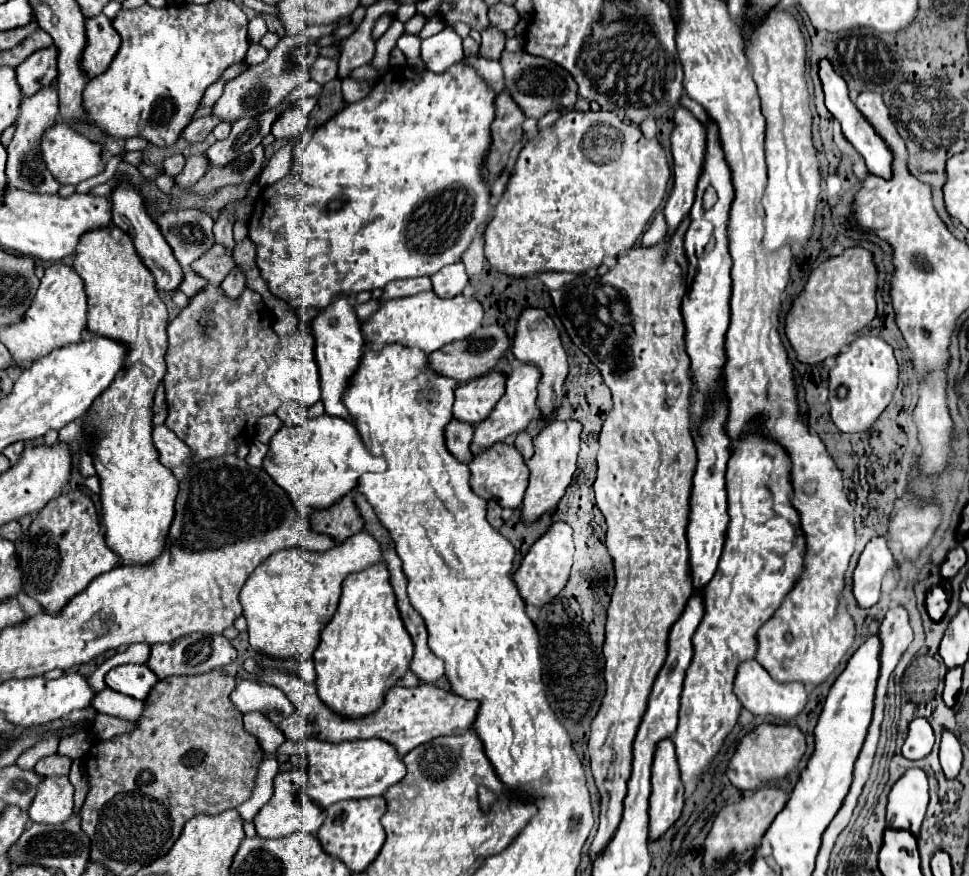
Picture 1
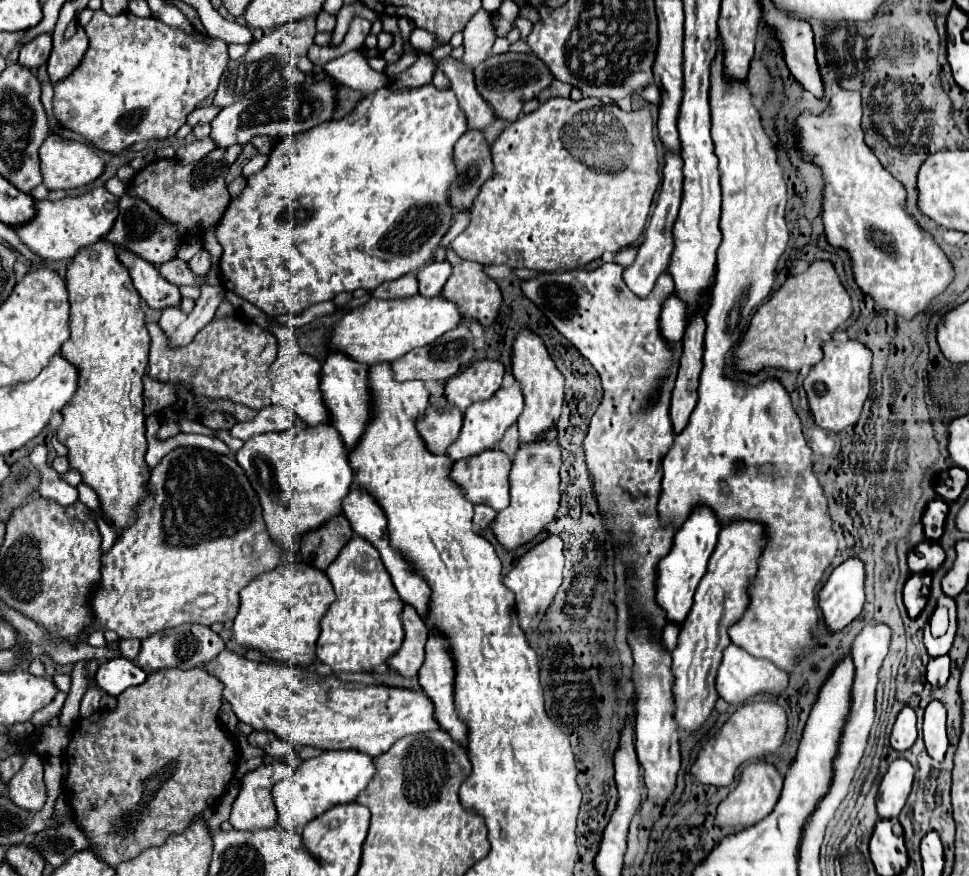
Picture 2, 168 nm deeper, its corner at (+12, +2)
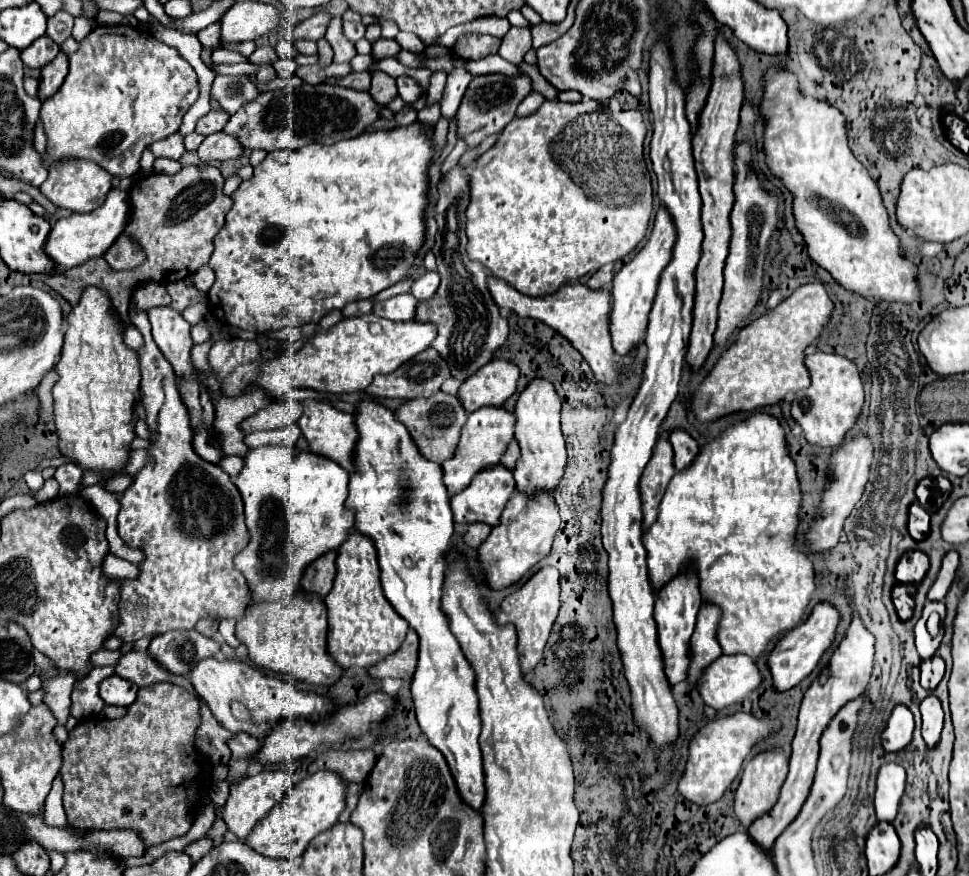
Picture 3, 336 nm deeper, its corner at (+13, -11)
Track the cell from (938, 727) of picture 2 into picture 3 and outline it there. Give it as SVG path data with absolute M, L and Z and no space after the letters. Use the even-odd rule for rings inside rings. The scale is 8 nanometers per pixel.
M928 695L920 705L920 713L922 713L922 737L924 737L926 745L930 749L934 749L940 741L940 733L942 733L942 725L944 725L944 711L942 711L938 697Z

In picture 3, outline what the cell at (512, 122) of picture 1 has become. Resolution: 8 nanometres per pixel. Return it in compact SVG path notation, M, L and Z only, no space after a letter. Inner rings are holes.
M462 165L452 167L438 183L438 201L434 207L434 219L438 221L438 233L434 243L434 255L438 263L438 273L442 285L438 293L418 305L416 319L430 321L438 325L438 337L434 339L434 349L446 357L452 377L464 381L476 373L482 365L492 359L492 351L498 349L508 337L508 321L500 315L488 291L488 271L482 263L470 261L466 257L466 207L470 201L470 179Z

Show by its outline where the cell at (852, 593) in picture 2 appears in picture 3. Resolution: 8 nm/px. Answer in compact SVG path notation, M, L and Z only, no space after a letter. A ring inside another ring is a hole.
M824 601L814 607L814 611L806 623L802 623L800 627L792 629L792 633L782 637L782 641L774 647L774 651L768 657L768 665L770 665L772 677L774 677L774 687L778 691L792 689L794 685L798 685L804 677L808 677L814 671L814 667L822 659L822 655L834 645L840 619L842 619L842 613L838 611L838 607Z

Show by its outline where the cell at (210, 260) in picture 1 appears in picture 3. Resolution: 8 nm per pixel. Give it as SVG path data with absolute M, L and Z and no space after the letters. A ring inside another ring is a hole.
M152 281L140 285L134 293L134 299L136 299L138 309L142 309L142 311L156 307L156 305L170 305L172 303L172 297L166 293L166 285L152 283Z

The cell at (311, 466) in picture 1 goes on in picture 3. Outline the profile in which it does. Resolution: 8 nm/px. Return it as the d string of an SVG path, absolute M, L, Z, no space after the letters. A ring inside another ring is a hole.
M274 445L248 449L244 457L244 467L234 479L234 483L244 499L246 525L252 535L250 545L238 557L234 557L234 563L250 583L252 603L274 601L298 591L304 567L310 561L318 559L322 553L338 549L350 533L350 521L354 519L344 509L348 489L346 469L342 469L336 461L324 455L312 451L292 451L288 447Z

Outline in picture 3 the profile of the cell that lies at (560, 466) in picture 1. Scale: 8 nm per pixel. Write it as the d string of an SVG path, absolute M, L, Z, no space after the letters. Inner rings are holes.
M516 489L500 517L500 523L492 527L490 537L478 549L482 559L482 571L486 573L490 587L500 589L516 583L532 565L536 565L550 553L558 529L560 529L560 513L550 491L534 493L530 497Z

